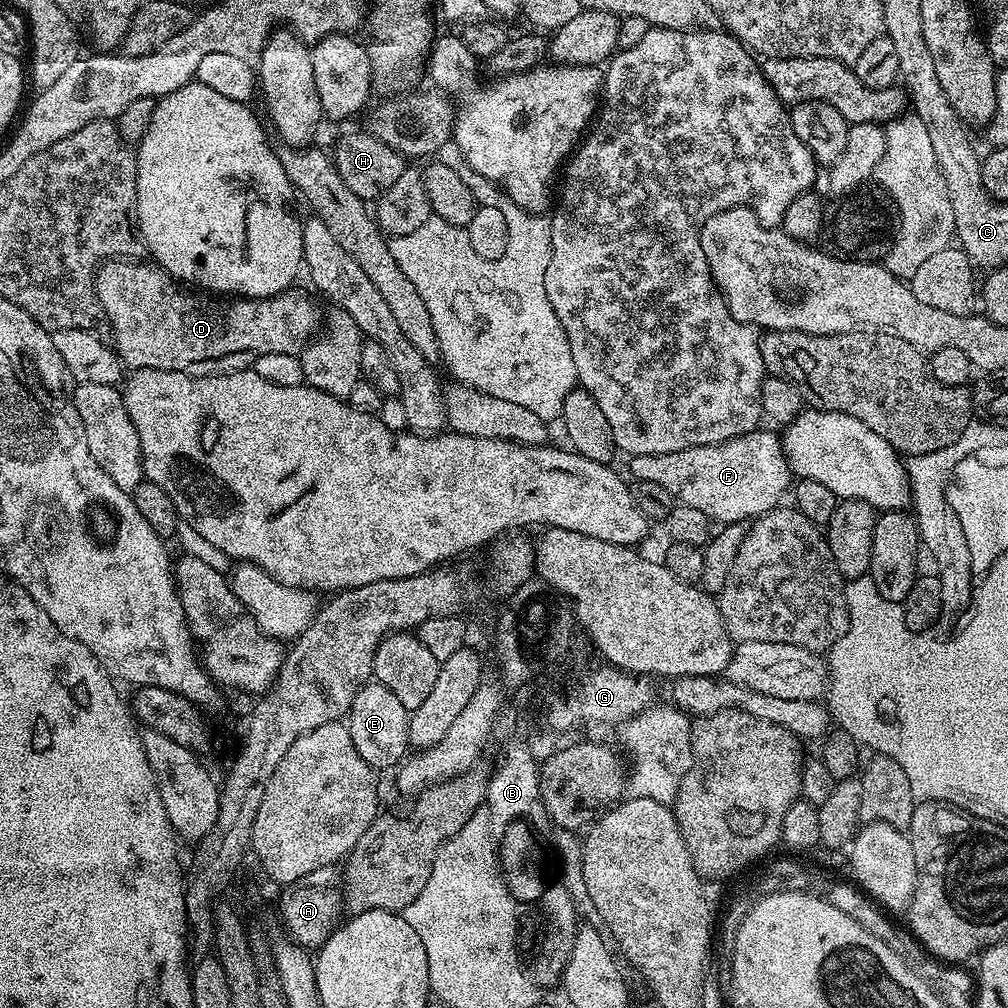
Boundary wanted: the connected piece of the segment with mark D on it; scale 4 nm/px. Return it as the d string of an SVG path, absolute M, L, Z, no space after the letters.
M113 258L101 264L96 270L96 297L100 303L103 319L106 321L106 324L108 320L109 326L112 327L113 341L111 340L111 343L114 345L114 351L121 361L127 367L129 364L129 369L139 370L141 368L149 368L150 370L170 370L171 372L181 372L187 376L214 376L218 372L238 372L247 369L258 358L262 358L262 354L290 354L291 356L295 356L303 352L308 341L317 335L318 329L321 327L321 313L316 313L316 308L312 305L311 298L306 293L299 292L299 287L293 286L287 292L280 292L277 296L262 298L261 300L213 298L208 294L197 294L195 291L185 290L177 281L172 279L169 272L165 272L163 268L155 263L140 263L144 262L137 262L132 258Z

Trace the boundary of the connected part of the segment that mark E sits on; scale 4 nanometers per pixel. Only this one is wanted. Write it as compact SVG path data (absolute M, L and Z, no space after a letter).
M375 682L361 686L348 710L346 723L358 754L362 754L362 762L366 762L374 770L395 769L410 752L409 715L406 706L402 706L402 702L398 702L398 697L391 690L386 690L386 686Z

